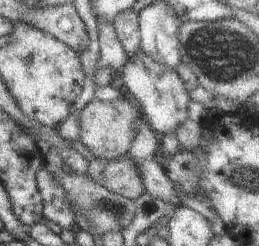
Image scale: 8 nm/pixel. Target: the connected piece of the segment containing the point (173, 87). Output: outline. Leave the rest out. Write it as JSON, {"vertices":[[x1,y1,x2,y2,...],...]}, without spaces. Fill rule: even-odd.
{"vertices":[[140,52,136,57,128,57,122,68,122,77,124,94,131,98,142,112,143,120,149,123,160,138,167,134,176,135,177,128,192,117,189,112,190,94,186,91,181,78,166,66,153,62,151,57]]}

